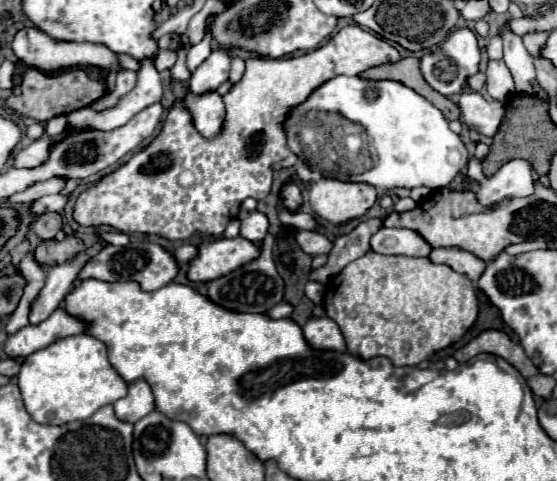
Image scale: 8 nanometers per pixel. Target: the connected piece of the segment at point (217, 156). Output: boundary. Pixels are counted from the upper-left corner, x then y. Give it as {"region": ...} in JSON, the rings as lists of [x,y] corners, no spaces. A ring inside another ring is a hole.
{"region":[[[358,24],[344,26],[328,44],[292,58],[262,58],[254,56],[246,60],[246,72],[238,84],[224,96],[226,104],[226,118],[222,122],[220,134],[214,138],[204,138],[196,132],[190,122],[190,114],[186,112],[184,100],[176,98],[174,106],[168,110],[168,116],[162,124],[158,136],[140,152],[136,152],[126,164],[116,168],[114,172],[106,174],[98,184],[86,188],[74,206],[74,220],[80,226],[112,226],[124,234],[142,232],[142,234],[156,234],[164,240],[188,240],[194,234],[206,238],[220,238],[224,228],[232,218],[236,218],[238,208],[244,198],[262,200],[268,196],[272,186],[272,164],[286,158],[296,156],[288,148],[288,138],[284,132],[284,122],[288,120],[290,112],[300,106],[316,88],[324,82],[332,80],[334,76],[358,76],[360,72],[380,66],[386,62],[398,62],[400,54],[394,46],[386,40],[372,36],[370,32],[362,30]]]}

